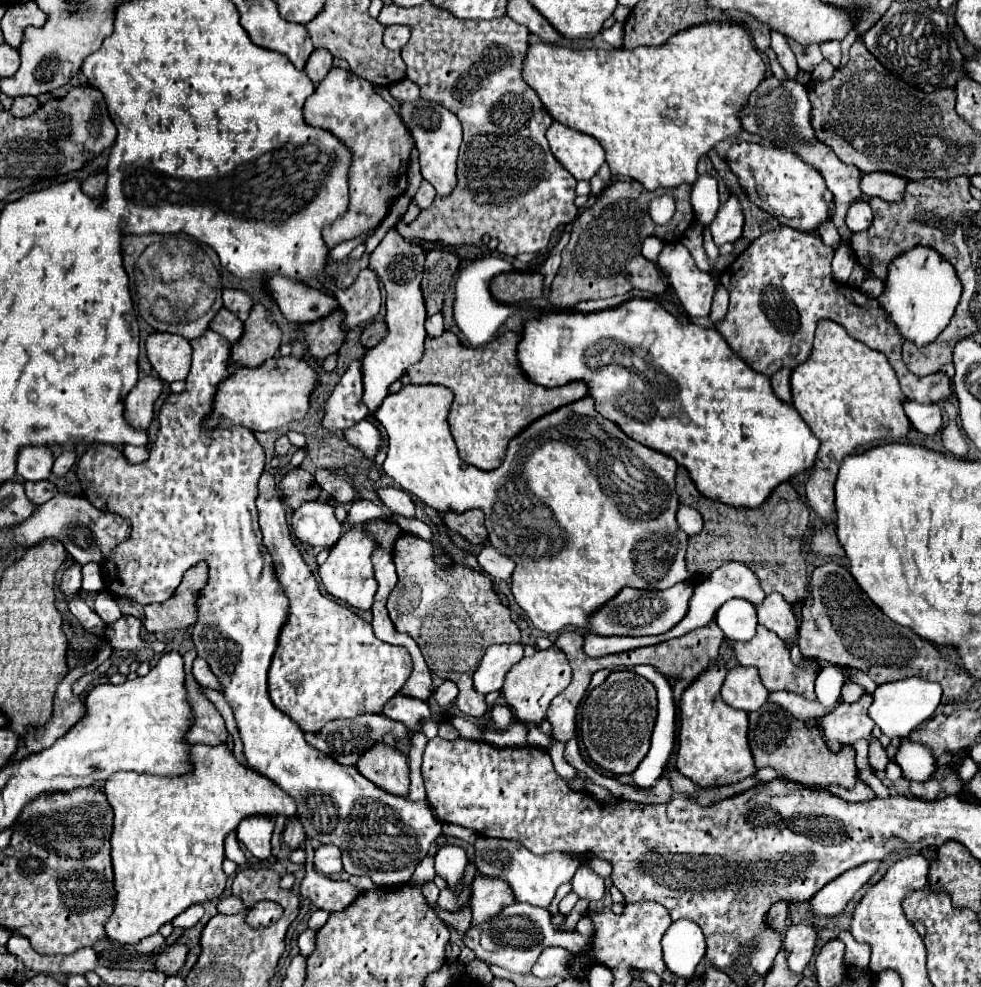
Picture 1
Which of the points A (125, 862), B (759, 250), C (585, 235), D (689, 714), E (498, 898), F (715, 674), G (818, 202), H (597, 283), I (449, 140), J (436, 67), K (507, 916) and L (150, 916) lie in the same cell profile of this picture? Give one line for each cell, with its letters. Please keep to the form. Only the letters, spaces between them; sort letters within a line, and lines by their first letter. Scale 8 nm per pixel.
A L
B
C H
D F
E
G
I
J
K

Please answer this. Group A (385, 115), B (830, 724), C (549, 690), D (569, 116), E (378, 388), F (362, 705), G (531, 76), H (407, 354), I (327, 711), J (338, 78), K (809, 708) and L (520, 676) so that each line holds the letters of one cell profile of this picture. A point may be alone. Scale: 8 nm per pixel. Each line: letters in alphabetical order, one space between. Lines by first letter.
A J
B
C L
D G
E H
F I
K

